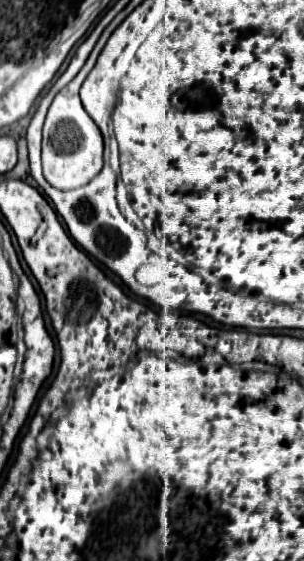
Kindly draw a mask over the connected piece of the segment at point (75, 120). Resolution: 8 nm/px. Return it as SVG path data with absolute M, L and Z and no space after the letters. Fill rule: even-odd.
M91 53L83 69L77 73L77 77L63 87L47 113L45 125L43 125L43 175L45 179L57 187L57 189L77 189L85 183L89 183L103 167L103 137L99 127L95 127L93 119L87 115L87 111L81 105L79 99L79 87L89 75L89 71L95 65L97 53Z

